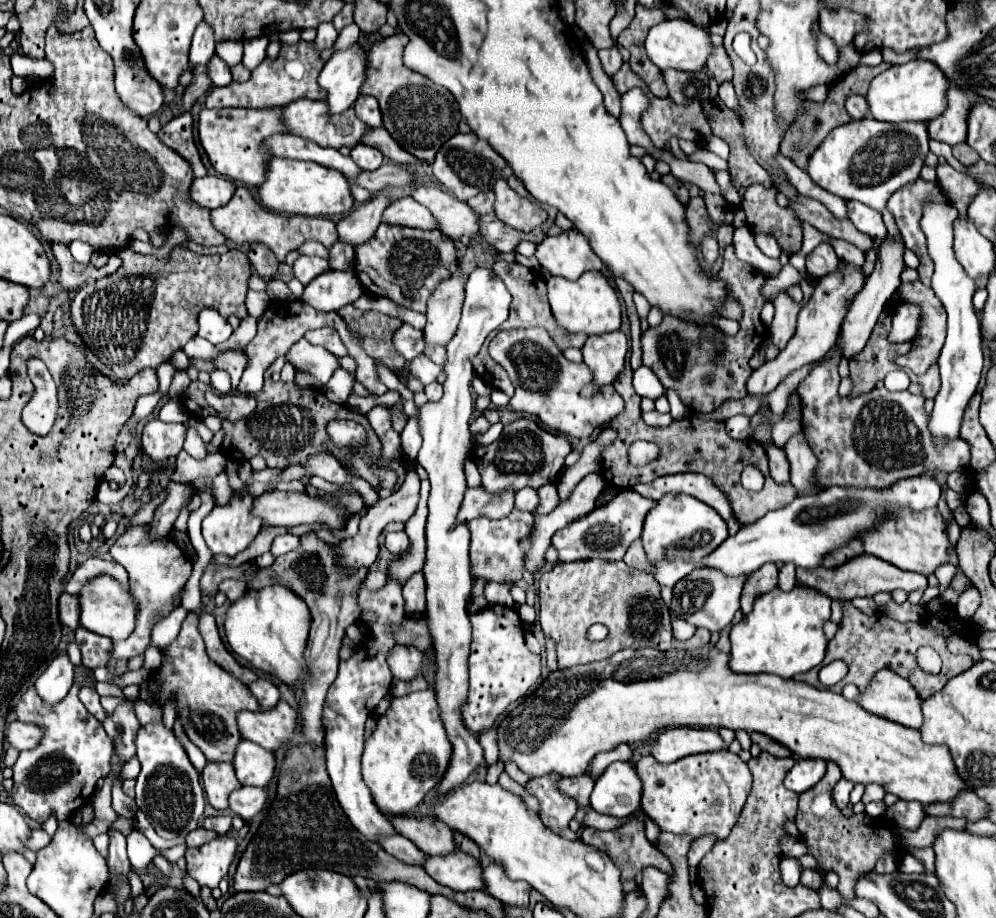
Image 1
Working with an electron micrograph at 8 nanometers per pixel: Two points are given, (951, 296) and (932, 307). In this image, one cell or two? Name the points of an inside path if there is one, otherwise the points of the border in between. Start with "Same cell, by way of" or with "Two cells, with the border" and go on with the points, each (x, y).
Two cells, with the border (931, 287), (936, 296), (942, 301), (947, 312), (945, 344), (941, 349), (937, 363)

